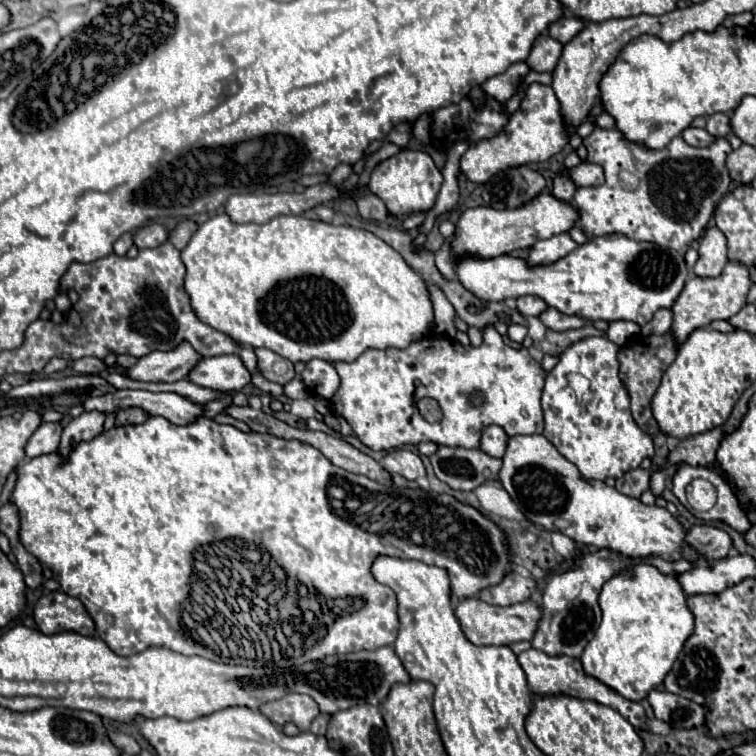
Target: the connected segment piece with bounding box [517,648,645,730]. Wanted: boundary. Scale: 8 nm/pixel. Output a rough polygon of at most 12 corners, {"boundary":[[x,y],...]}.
{"boundary":[[529,648],[517,656],[535,696],[615,708],[645,730],[645,710],[589,678],[575,658]]}

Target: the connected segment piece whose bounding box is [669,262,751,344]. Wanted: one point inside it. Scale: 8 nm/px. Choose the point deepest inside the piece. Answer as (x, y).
(703, 300)

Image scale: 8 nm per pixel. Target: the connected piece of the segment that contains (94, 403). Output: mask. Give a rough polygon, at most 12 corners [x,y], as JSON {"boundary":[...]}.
{"boundary":[[117,390],[87,398],[87,412],[141,408],[173,424],[203,416],[203,406],[173,392]]}

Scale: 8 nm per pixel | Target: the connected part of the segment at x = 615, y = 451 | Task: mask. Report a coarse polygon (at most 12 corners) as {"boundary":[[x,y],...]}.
{"boundary":[[605,336],[547,374],[543,436],[585,478],[653,456]]}

